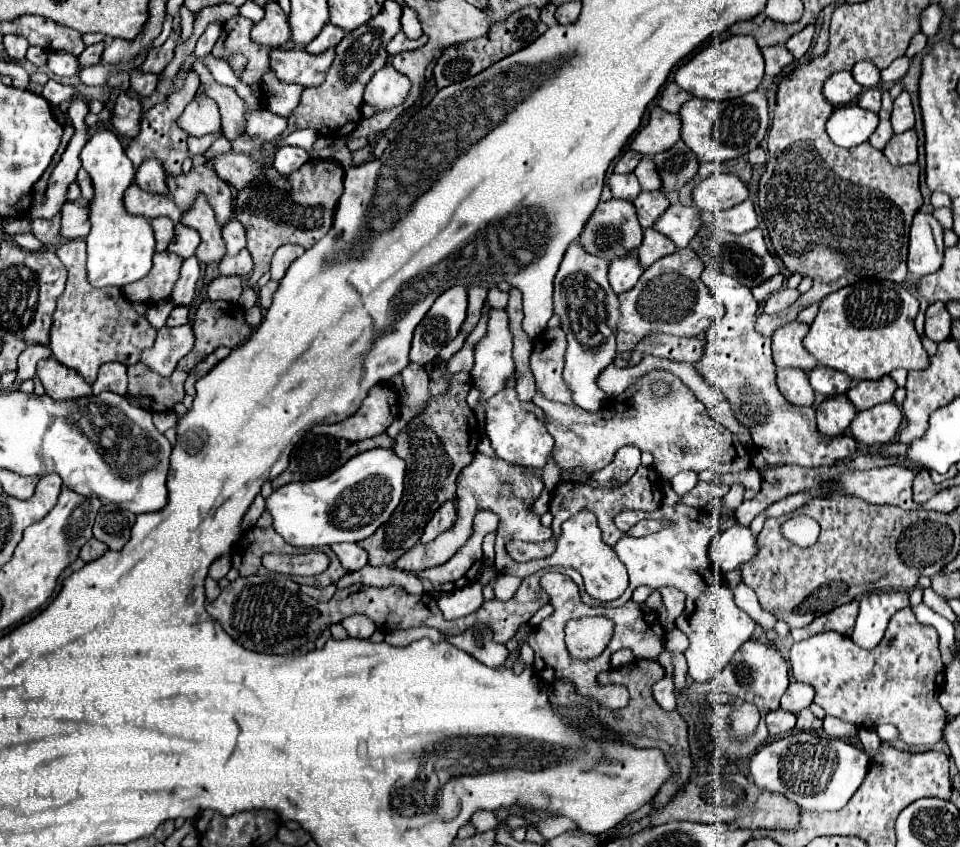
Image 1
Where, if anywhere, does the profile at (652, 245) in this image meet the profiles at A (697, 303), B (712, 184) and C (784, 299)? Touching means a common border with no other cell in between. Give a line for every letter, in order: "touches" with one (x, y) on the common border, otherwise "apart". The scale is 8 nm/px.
A: touches (659, 259)
B: apart
C: apart

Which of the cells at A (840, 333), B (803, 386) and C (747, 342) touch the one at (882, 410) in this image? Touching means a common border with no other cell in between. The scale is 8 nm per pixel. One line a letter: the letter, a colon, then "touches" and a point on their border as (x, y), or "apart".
A: apart
B: apart
C: touches (855, 439)

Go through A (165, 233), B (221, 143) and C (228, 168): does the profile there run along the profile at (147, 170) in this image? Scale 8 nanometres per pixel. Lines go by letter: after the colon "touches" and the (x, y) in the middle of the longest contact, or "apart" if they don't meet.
A: apart
B: apart
C: apart

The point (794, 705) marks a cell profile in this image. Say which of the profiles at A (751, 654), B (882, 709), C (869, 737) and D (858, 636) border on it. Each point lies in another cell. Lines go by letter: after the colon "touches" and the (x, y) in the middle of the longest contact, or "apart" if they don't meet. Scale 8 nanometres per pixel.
A: touches (783, 693)
B: touches (809, 685)
C: apart
D: apart

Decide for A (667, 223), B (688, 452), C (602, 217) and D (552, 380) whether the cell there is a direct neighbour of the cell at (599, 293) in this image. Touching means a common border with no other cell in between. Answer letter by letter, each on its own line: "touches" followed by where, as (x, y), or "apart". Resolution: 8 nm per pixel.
A: apart
B: touches (590, 411)
C: touches (592, 253)
D: touches (564, 365)

